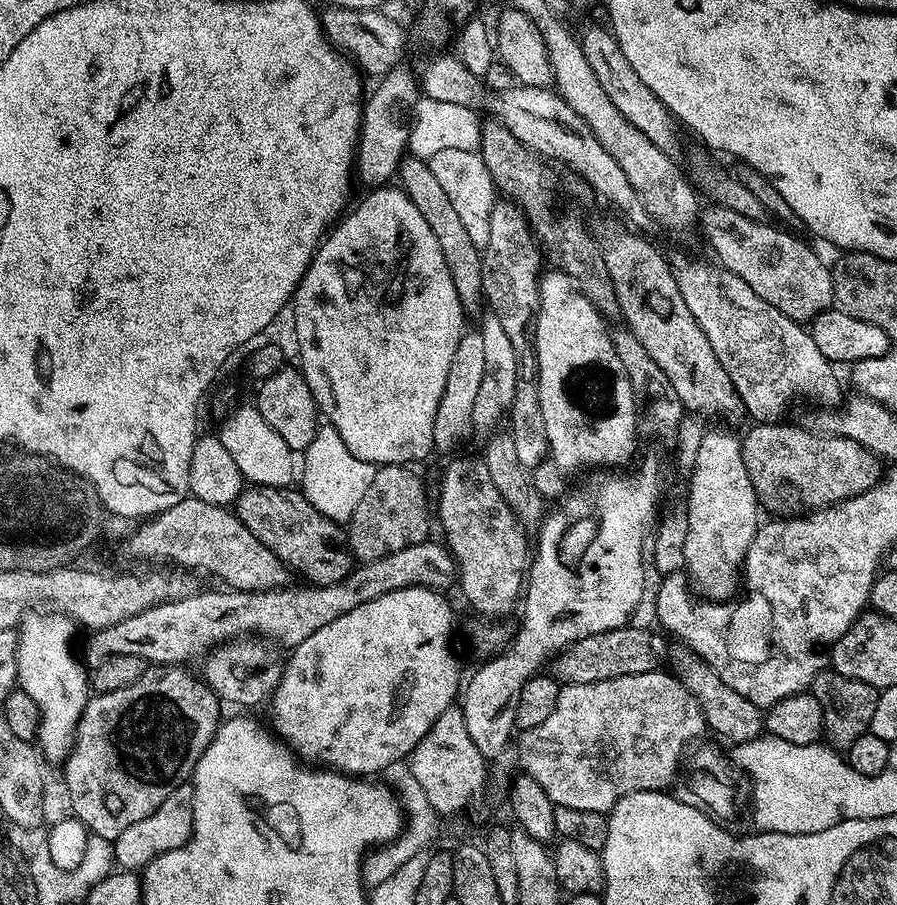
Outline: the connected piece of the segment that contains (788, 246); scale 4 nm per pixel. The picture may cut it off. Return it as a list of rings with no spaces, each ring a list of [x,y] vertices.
[[[728,209],[728,265],[723,268],[738,274],[738,278],[742,278],[742,282],[746,282],[746,286],[750,286],[754,294],[758,294],[758,298],[770,302],[770,306],[782,310],[782,314],[786,314],[791,320],[810,322],[818,314],[833,307],[832,270],[827,263],[824,265],[820,261],[819,254],[810,245],[803,244],[792,236],[795,235],[791,231],[775,223],[751,220],[746,218],[746,214]]]

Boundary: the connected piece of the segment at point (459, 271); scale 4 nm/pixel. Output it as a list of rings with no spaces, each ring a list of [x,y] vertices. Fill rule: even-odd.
[[[408,154],[400,161],[398,173],[399,187],[418,206],[418,211],[422,218],[430,225],[430,230],[434,230],[434,236],[438,238],[438,246],[442,246],[442,256],[446,258],[446,266],[450,270],[450,278],[454,278],[454,290],[458,290],[458,302],[462,302],[465,313],[476,312],[485,303],[484,287],[482,286],[482,262],[484,257],[481,249],[470,242],[470,233],[466,231],[466,226],[462,218],[451,204],[446,190],[442,190],[438,178],[434,178],[434,172],[430,170],[427,159]]]

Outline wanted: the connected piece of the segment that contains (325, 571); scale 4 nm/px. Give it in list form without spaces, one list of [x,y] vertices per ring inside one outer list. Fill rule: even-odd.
[[[254,484],[245,487],[234,505],[236,517],[293,573],[305,576],[312,586],[342,582],[352,573],[354,557],[348,547],[348,533],[337,521],[326,518],[295,487],[275,488]]]

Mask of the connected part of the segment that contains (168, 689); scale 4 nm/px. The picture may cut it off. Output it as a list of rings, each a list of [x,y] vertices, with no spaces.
[[[153,664],[122,690],[89,695],[78,722],[76,741],[62,771],[72,812],[91,835],[116,840],[122,830],[134,826],[134,822],[142,822],[142,818],[150,818],[170,794],[191,781],[192,771],[222,723],[222,701],[199,675],[191,676],[188,670],[184,666]]]

